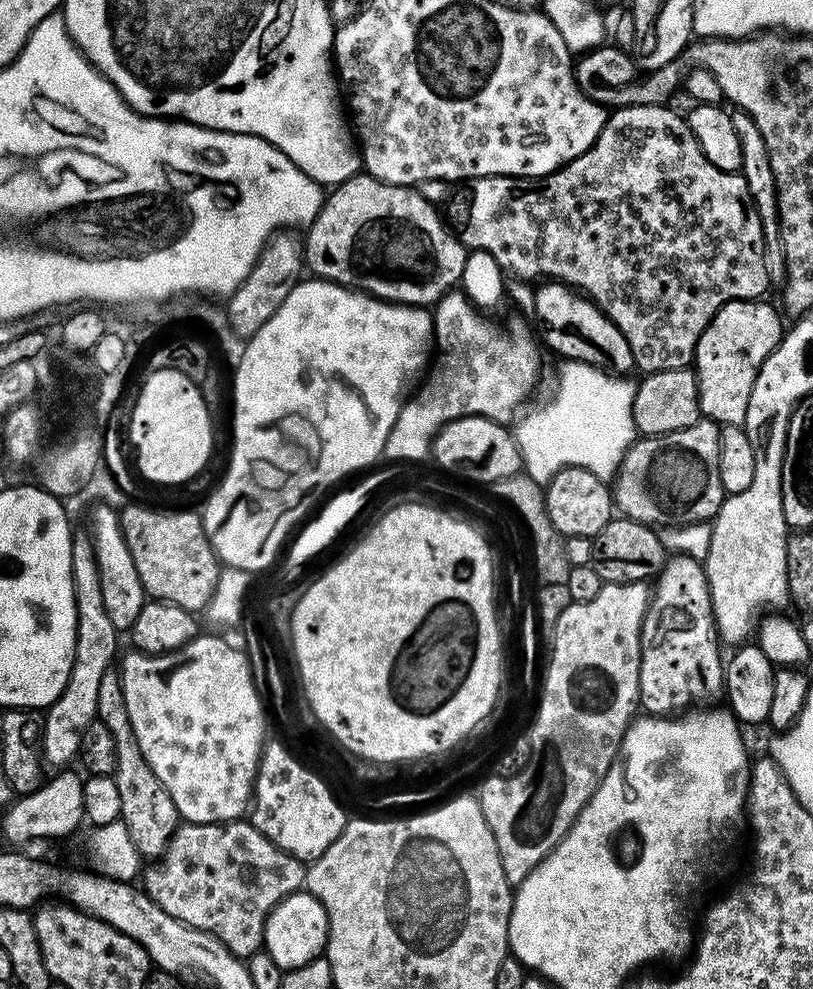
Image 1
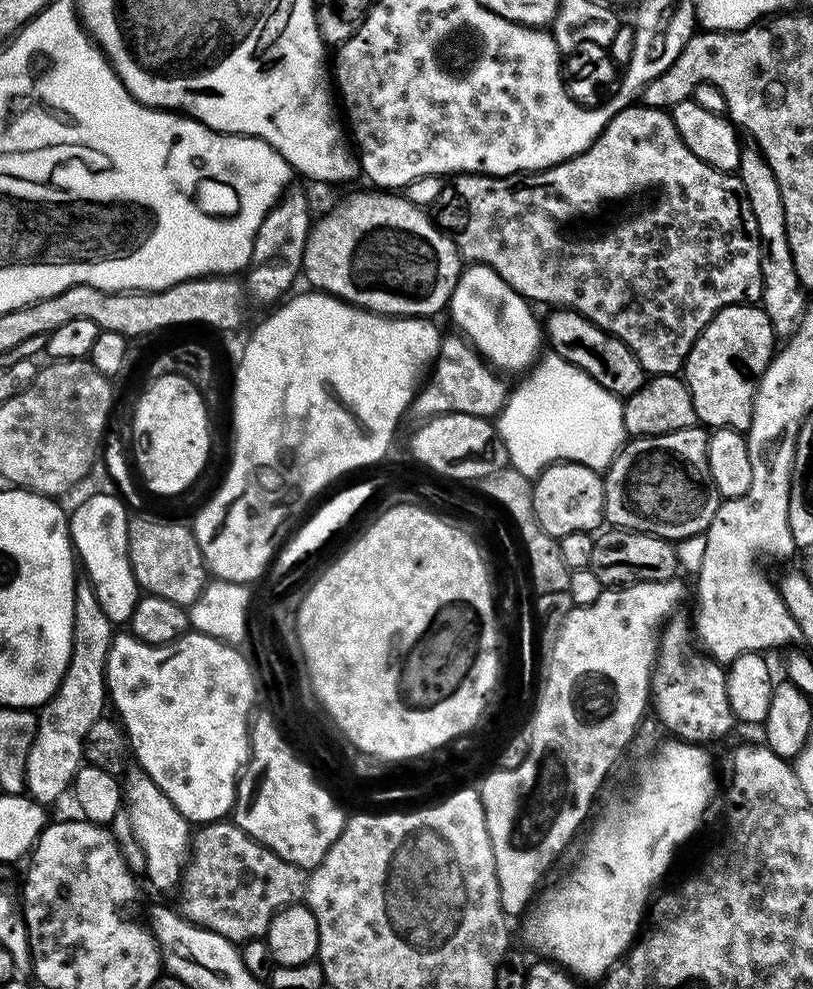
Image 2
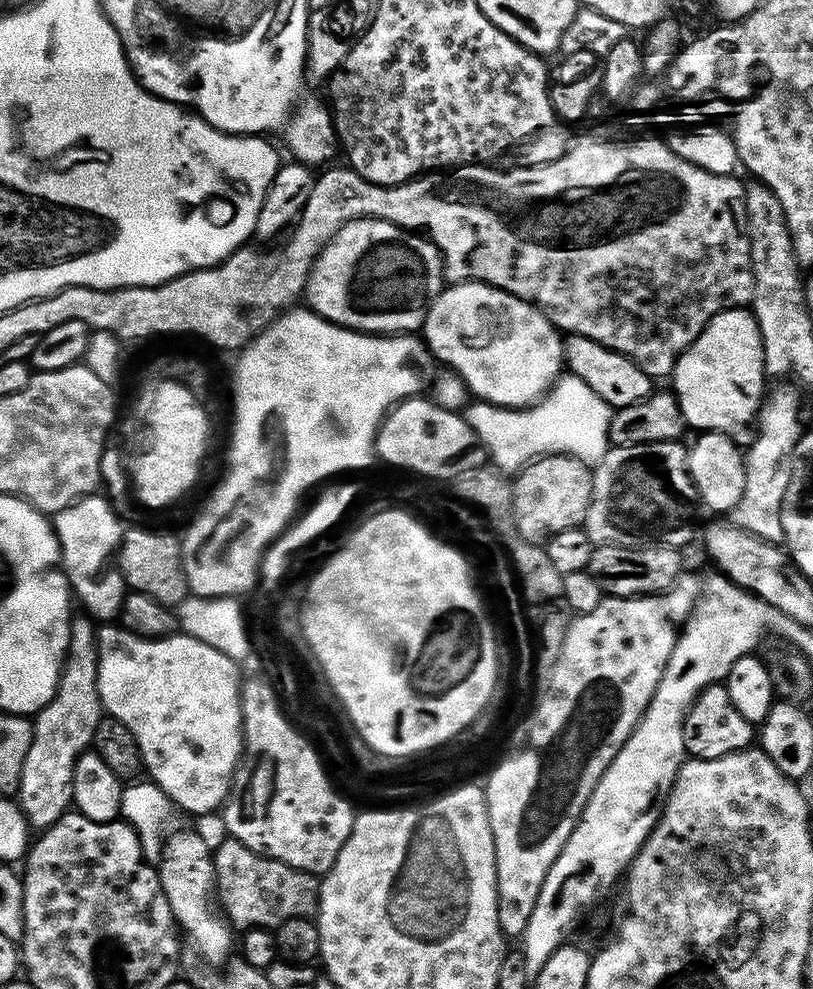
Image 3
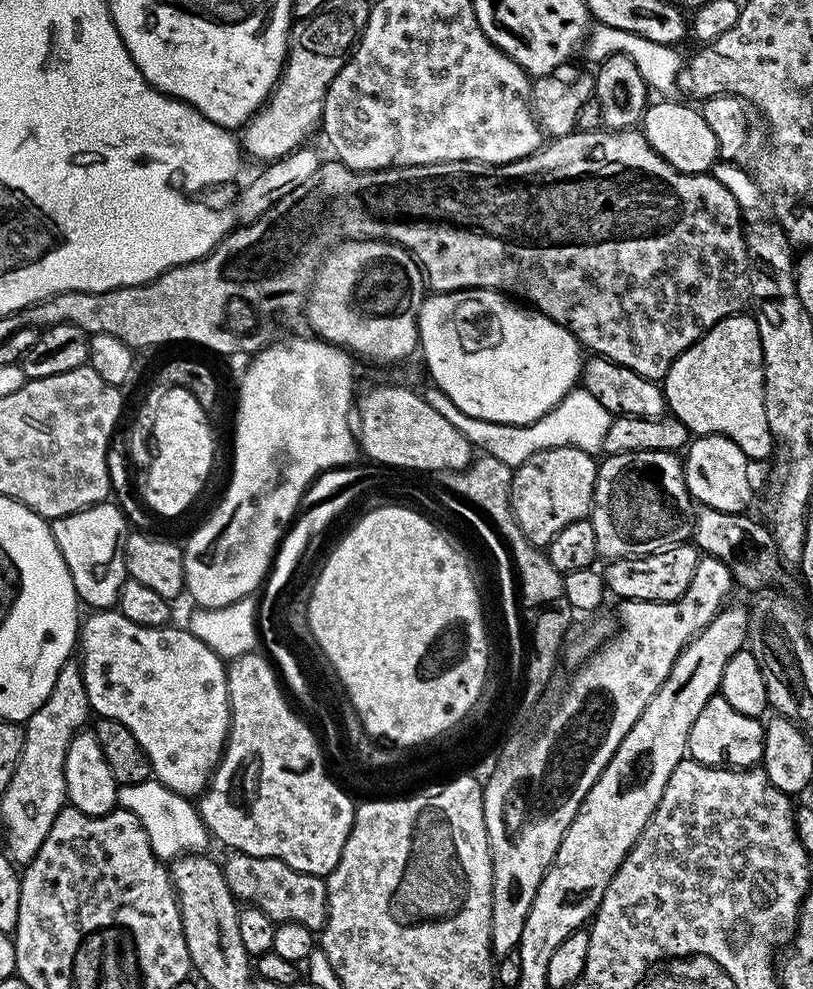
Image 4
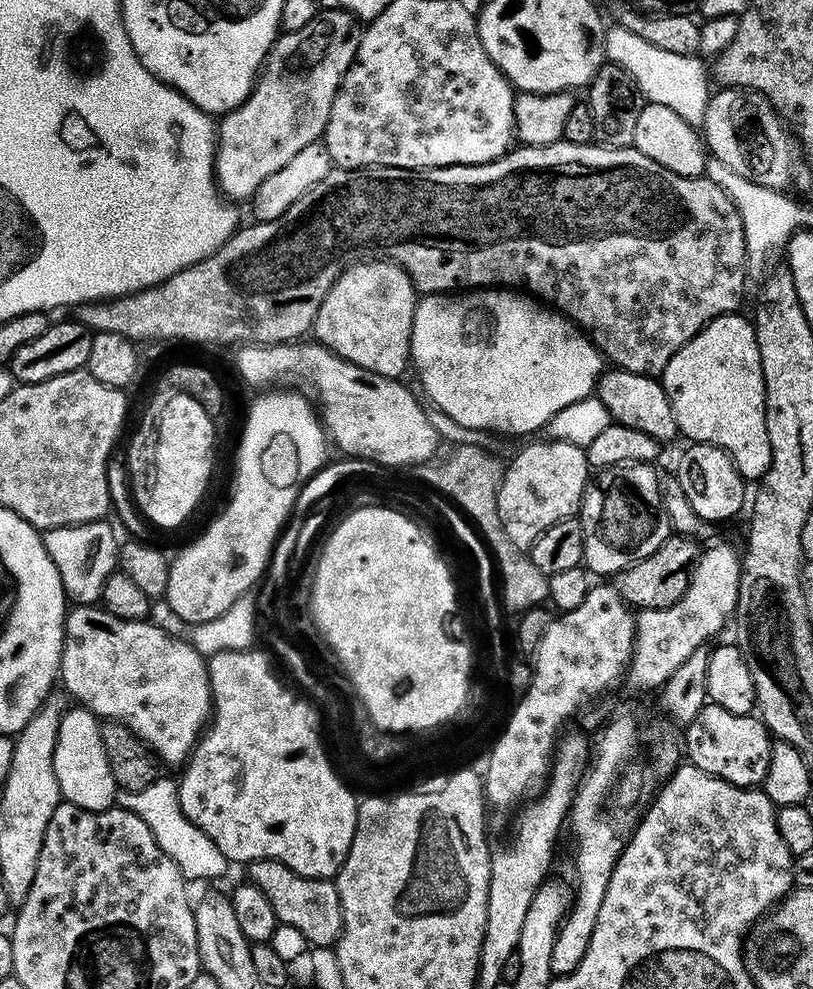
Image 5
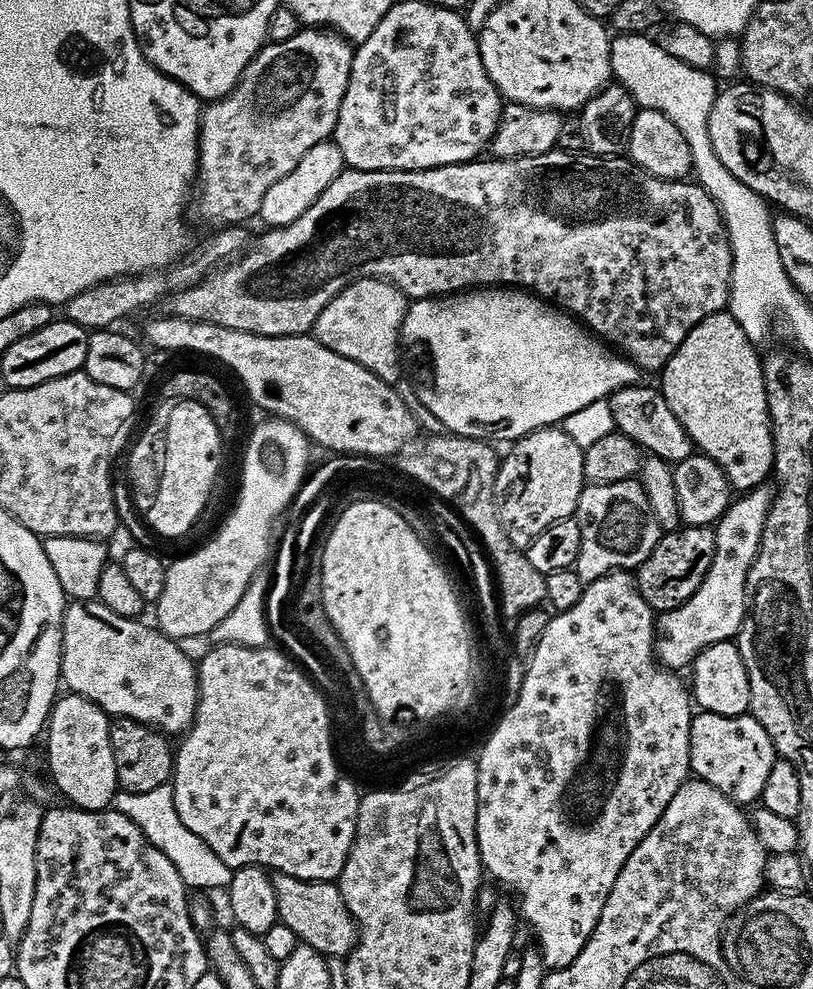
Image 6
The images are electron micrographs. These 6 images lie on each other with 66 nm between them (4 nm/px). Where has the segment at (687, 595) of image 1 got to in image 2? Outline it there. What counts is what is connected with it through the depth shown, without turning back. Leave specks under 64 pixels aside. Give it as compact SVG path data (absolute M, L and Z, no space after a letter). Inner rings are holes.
M673 615L663 625L658 636L656 650L656 664L652 668L652 687L650 689L650 704L656 708L656 716L669 728L671 735L678 740L686 740L689 744L701 746L711 745L711 740L720 740L732 732L732 727L737 727L736 715L732 712L730 698L728 697L728 678L725 669L707 655L692 653L694 646L694 628L684 616Z

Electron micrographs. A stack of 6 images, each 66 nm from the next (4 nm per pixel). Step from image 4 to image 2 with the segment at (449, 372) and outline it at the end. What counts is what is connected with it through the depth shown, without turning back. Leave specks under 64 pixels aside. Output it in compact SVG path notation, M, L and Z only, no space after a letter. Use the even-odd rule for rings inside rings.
M469 263L461 271L446 309L461 332L457 333L493 369L505 368L508 372L520 373L533 367L541 351L542 324L536 321L532 311L533 305L519 296L490 266L474 263Z

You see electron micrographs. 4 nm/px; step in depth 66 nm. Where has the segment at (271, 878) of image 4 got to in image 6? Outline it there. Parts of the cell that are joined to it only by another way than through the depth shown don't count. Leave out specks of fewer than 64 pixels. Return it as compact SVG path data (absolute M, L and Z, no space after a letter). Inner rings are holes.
M272 872L274 895L278 898L279 923L294 930L301 945L309 944L313 953L325 958L347 957L356 945L356 923L342 902L339 887L330 880L303 880L290 874Z

